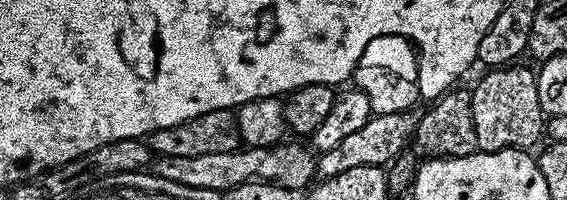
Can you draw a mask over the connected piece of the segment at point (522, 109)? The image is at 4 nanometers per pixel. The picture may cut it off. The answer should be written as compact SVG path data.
M521 66L486 70L485 76L471 87L471 117L475 121L478 152L492 153L508 147L529 149L546 130L547 116L539 105L536 74Z

